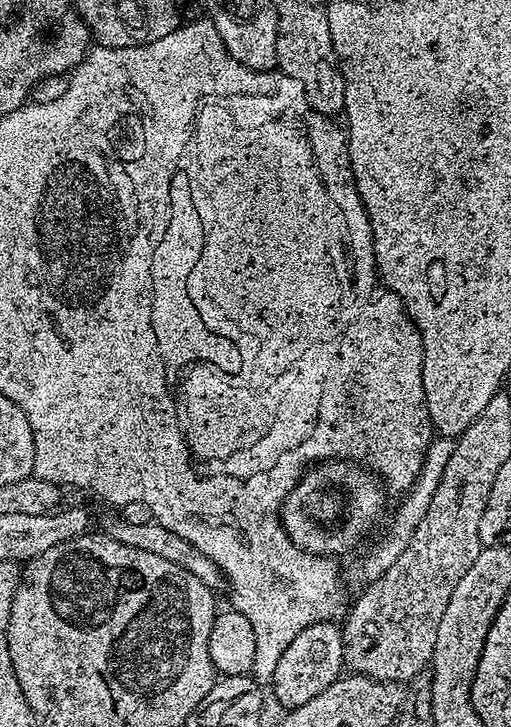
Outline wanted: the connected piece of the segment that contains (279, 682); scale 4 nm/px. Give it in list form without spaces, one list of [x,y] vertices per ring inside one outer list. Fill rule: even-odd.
[[[321,622],[306,626],[302,634],[294,637],[294,642],[282,650],[282,658],[272,668],[270,689],[272,696],[281,704],[281,709],[291,710],[298,706],[306,706],[310,698],[318,698],[326,686],[339,680],[345,671],[344,633],[335,623]]]

